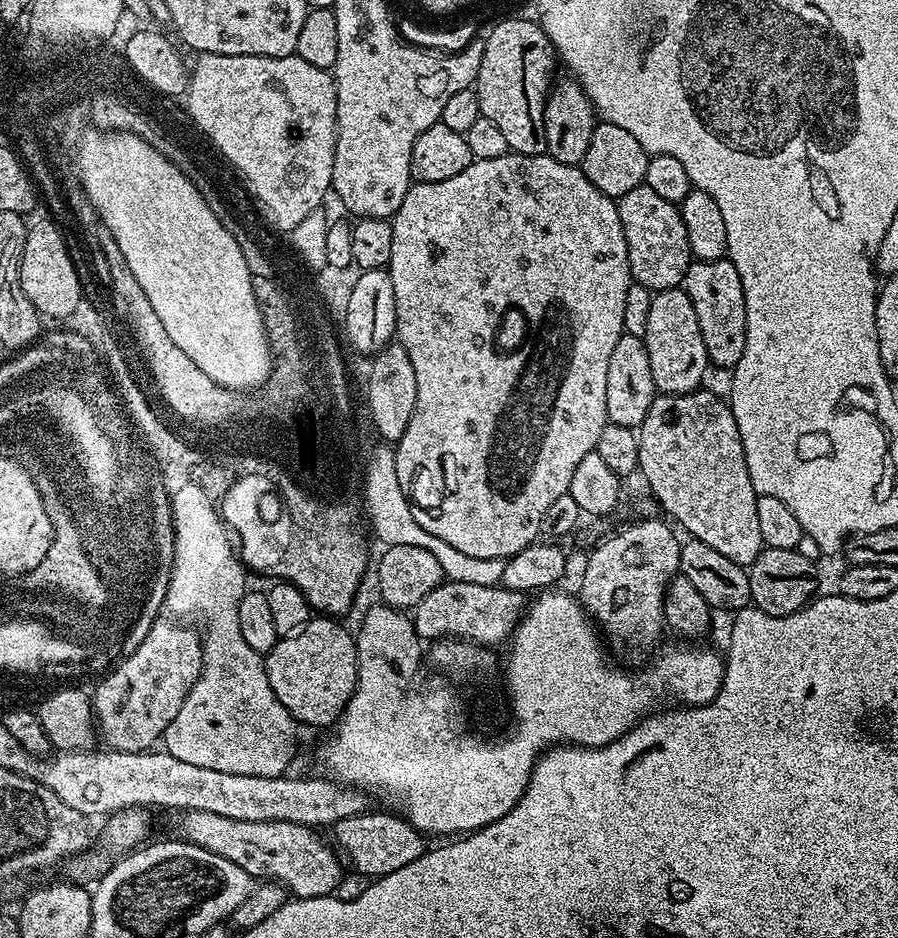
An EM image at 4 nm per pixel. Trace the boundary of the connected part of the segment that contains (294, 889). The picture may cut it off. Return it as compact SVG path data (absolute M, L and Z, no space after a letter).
M181 811L179 816L180 821L176 824L175 832L179 839L185 840L187 844L202 846L202 850L210 850L210 854L218 854L218 858L227 858L234 862L234 866L242 866L242 870L246 870L246 874L250 874L257 881L284 885L293 897L305 900L331 896L346 874L337 849L329 841L328 845L315 828L277 820L242 822L209 812Z

